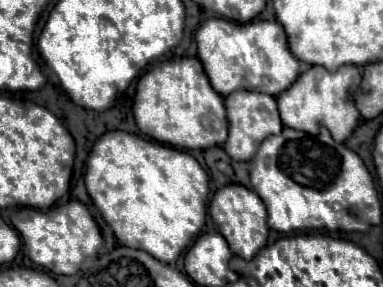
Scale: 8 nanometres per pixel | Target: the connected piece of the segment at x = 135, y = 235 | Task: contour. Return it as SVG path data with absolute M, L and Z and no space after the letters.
M110 131L96 141L86 163L86 189L122 245L142 249L162 263L174 263L206 223L210 190L200 163L186 150L146 141L126 131Z

